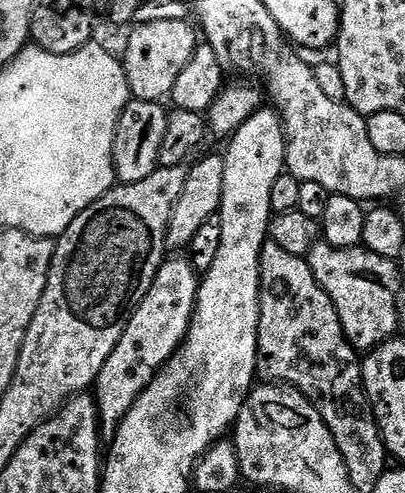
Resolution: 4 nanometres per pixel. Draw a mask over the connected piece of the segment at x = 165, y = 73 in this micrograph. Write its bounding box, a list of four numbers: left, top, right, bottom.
[122,20,197,102]

